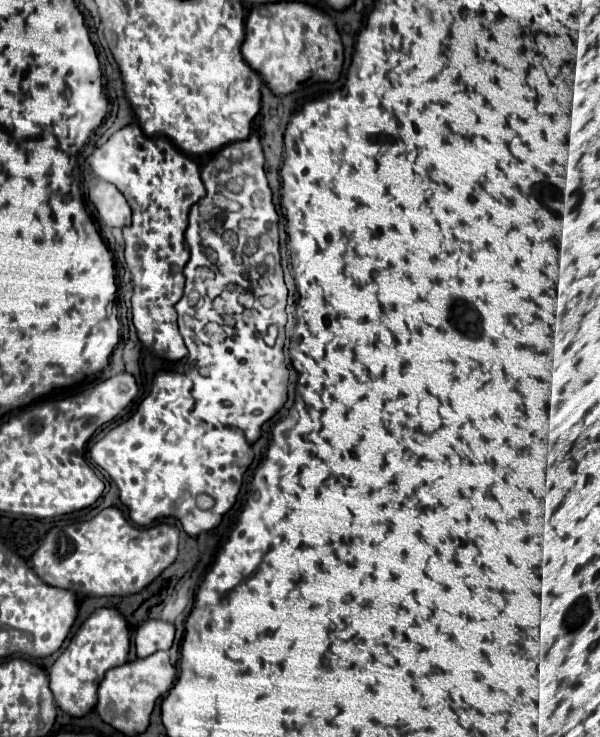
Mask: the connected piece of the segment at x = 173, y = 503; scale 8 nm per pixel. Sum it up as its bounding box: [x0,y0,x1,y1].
[91,372,253,536]

